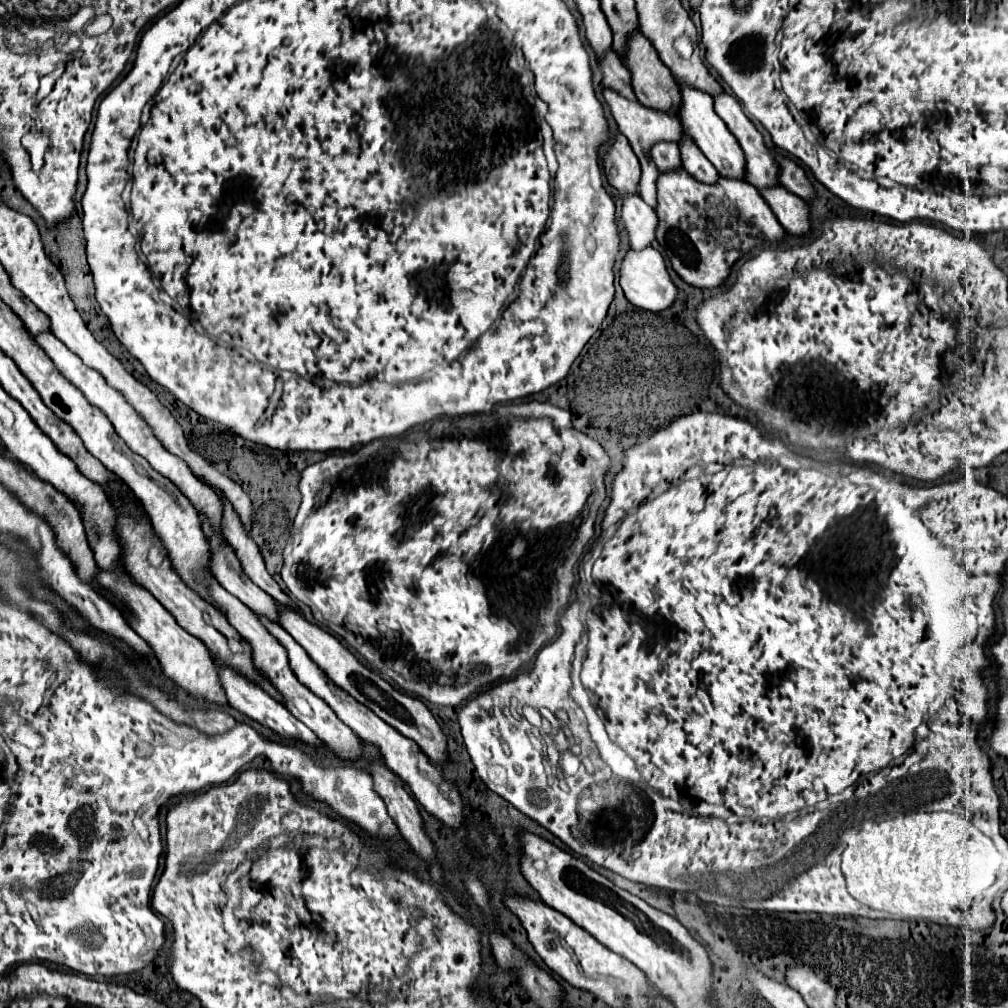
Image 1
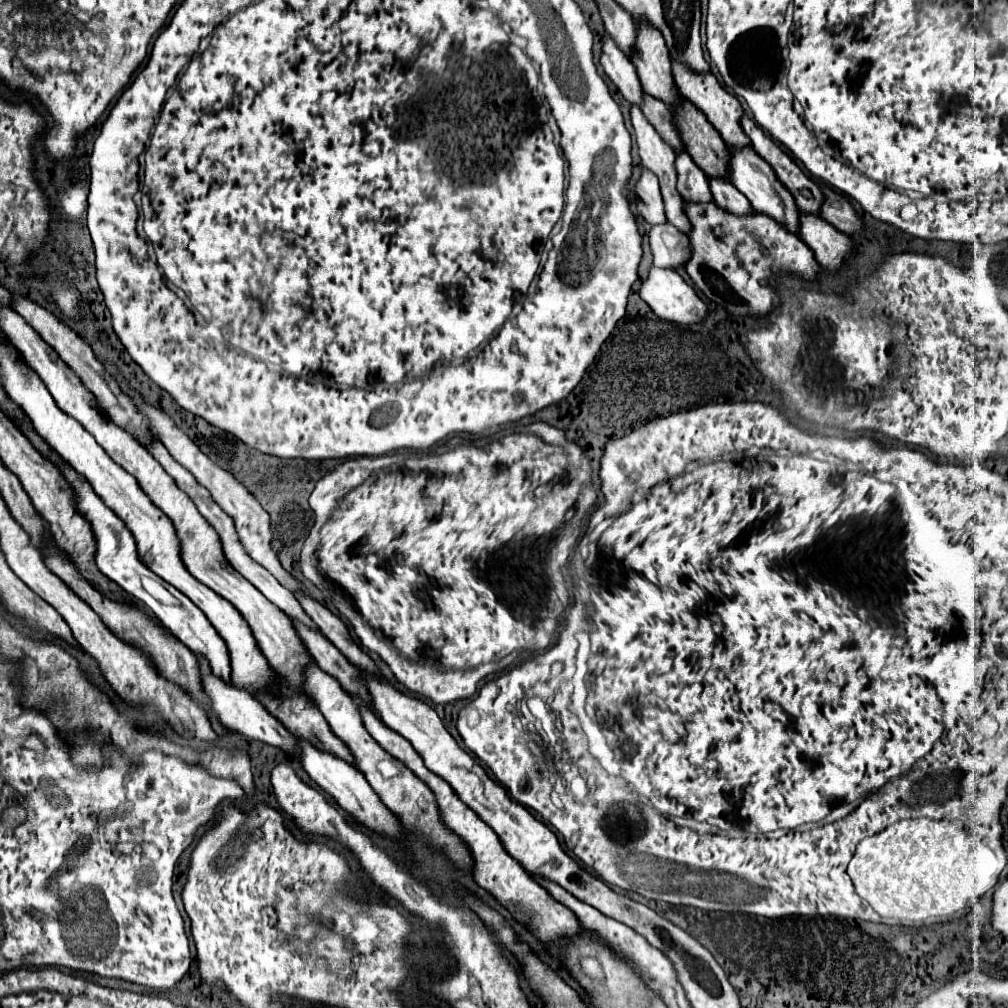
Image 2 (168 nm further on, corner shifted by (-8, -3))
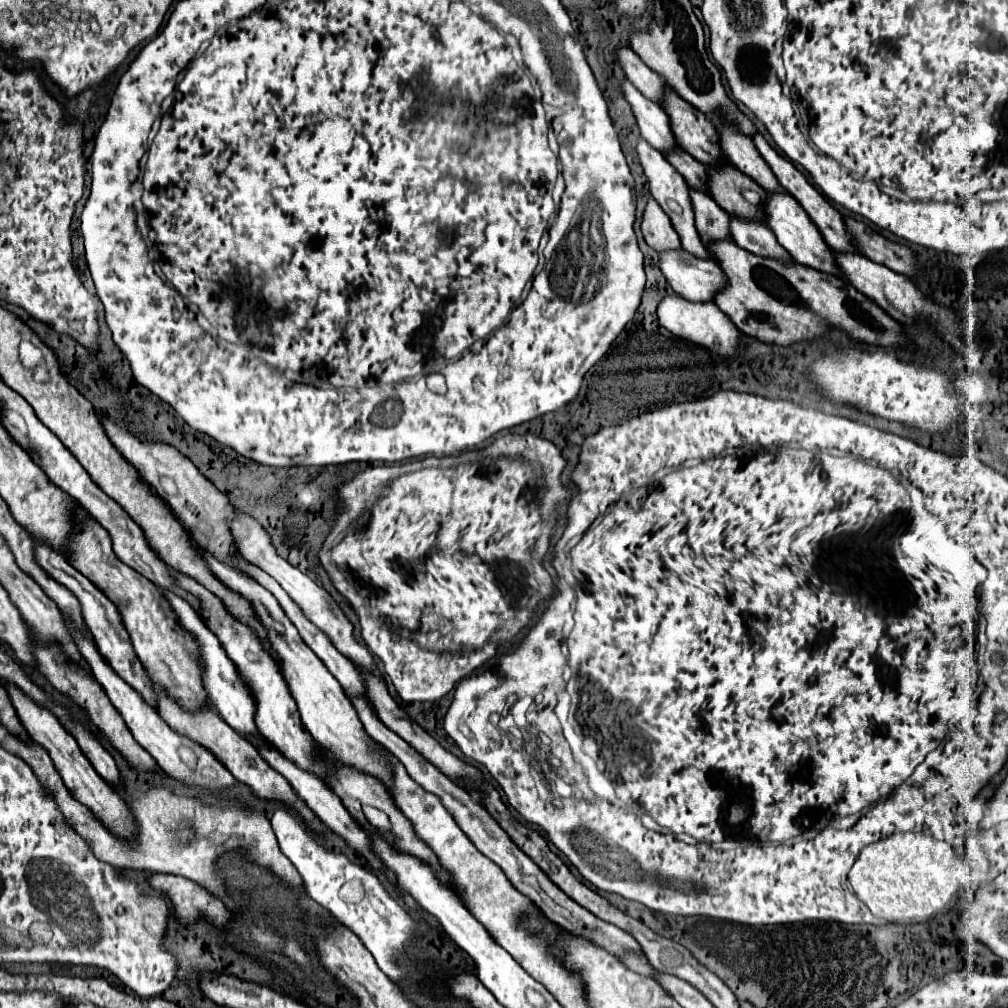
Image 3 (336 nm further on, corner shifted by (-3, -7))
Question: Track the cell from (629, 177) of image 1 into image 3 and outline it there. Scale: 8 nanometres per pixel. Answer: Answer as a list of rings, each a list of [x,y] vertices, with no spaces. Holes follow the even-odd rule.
[[[654,197],[648,199],[642,215],[642,235],[646,243],[656,251],[680,249],[678,233],[674,231],[668,215],[662,211],[662,207],[656,203]]]

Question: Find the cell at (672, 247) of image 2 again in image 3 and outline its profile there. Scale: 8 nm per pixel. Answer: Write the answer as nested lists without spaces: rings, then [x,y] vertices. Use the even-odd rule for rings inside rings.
[[[684,249],[660,251],[658,267],[674,293],[692,301],[712,301],[712,293],[726,283],[712,259],[698,259]]]

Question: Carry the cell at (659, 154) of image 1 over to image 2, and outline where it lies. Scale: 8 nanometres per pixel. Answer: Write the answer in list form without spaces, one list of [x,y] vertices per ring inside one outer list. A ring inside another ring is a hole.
[[[687,153],[677,155],[675,167],[677,167],[677,175],[679,175],[677,189],[687,203],[709,203],[709,201],[713,201],[707,175],[701,173],[701,169],[693,163],[693,159]]]

